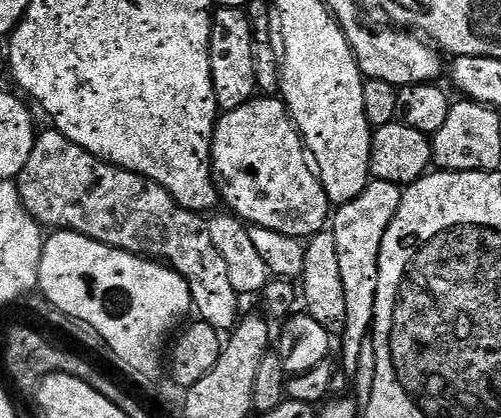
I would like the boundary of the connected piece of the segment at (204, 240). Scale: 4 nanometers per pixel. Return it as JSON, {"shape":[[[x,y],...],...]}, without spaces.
{"shape":[[[47,128],[44,134],[42,131],[36,137],[35,147],[33,152],[29,152],[29,161],[25,163],[25,168],[21,168],[17,185],[24,208],[34,216],[40,226],[52,226],[50,229],[55,232],[72,230],[106,246],[158,260],[170,266],[189,284],[194,313],[202,321],[220,332],[235,329],[235,323],[241,317],[241,298],[229,281],[229,271],[225,268],[225,260],[221,260],[221,252],[213,248],[213,240],[209,236],[204,215],[186,210],[184,206],[177,204],[177,200],[173,200],[173,196],[169,196],[169,192],[161,188],[161,184],[120,166],[109,164],[93,156],[85,148],[73,144],[60,130]]]}

